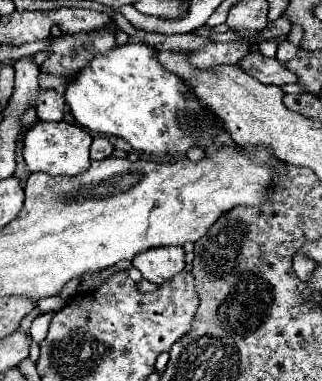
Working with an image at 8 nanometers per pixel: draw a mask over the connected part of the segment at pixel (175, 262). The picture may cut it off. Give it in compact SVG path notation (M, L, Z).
M182 247L148 249L146 253L134 257L132 265L142 273L146 281L162 285L184 269L184 251Z

